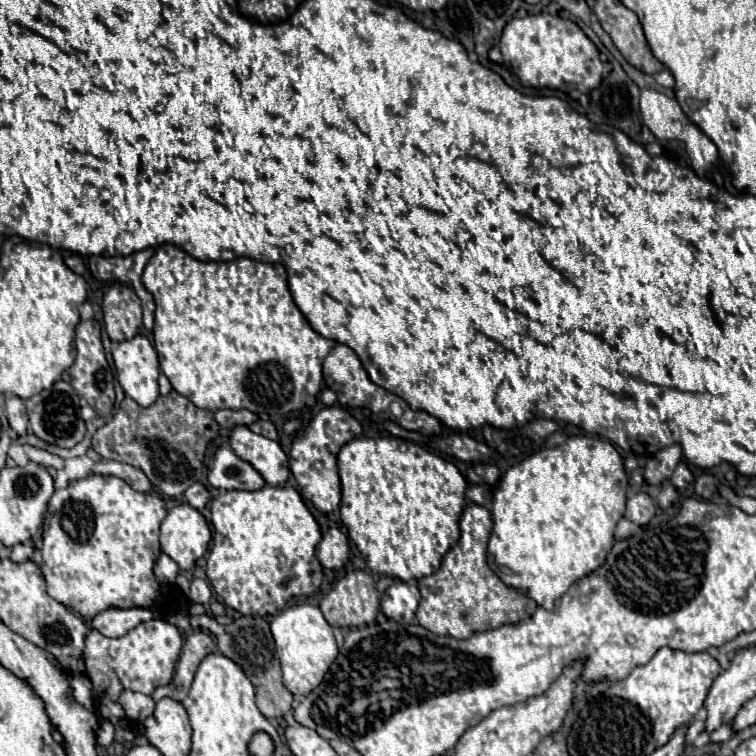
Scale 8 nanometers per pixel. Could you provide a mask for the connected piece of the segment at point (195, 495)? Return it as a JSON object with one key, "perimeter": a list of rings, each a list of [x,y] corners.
{"perimeter":[[[193,484],[193,486],[189,486],[187,490],[185,490],[185,498],[187,498],[187,502],[193,506],[193,508],[197,508],[197,510],[203,510],[205,508],[205,504],[209,502],[209,492],[207,492],[207,488],[203,486],[203,484]]]}

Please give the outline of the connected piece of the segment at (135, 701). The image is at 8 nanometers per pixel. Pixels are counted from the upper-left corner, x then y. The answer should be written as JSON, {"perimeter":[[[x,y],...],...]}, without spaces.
{"perimeter":[[[123,690],[119,694],[119,704],[123,706],[127,718],[135,722],[143,722],[147,716],[153,714],[153,708],[155,708],[155,702],[151,700],[151,696],[145,696],[133,690]]]}

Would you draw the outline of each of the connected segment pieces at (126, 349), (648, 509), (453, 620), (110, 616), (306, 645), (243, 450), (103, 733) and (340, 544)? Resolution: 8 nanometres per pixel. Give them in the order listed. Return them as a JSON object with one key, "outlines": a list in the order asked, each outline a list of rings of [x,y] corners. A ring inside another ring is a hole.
{"outlines":[[[[137,334],[131,340],[115,344],[113,362],[117,368],[117,380],[125,394],[139,406],[151,406],[159,396],[159,360],[157,350],[147,336]]],[[[637,492],[633,496],[629,496],[627,500],[627,512],[625,518],[629,518],[635,524],[647,524],[653,514],[655,514],[655,502],[649,498],[649,494],[645,492]]],[[[469,504],[461,514],[461,538],[459,542],[443,556],[443,562],[437,572],[419,580],[421,604],[417,608],[417,620],[423,628],[439,636],[469,638],[479,630],[493,630],[503,624],[519,622],[531,616],[537,610],[525,590],[515,590],[505,586],[501,578],[487,564],[487,542],[493,528],[491,512],[485,506]]],[[[109,608],[93,618],[93,628],[99,630],[103,636],[119,638],[125,636],[129,630],[139,626],[141,622],[153,620],[155,614],[149,608]]],[[[299,604],[299,606],[291,606],[279,612],[271,622],[271,632],[275,638],[277,656],[281,660],[285,688],[293,692],[293,696],[309,694],[313,688],[321,684],[325,672],[337,658],[339,650],[337,650],[337,642],[333,636],[333,628],[323,618],[317,606]]],[[[233,426],[229,434],[229,444],[233,452],[249,462],[255,470],[259,470],[269,484],[281,486],[287,482],[287,456],[275,440],[255,434],[247,426]]],[[[105,722],[99,726],[97,730],[97,742],[99,746],[109,746],[113,742],[113,736],[115,736],[115,728],[111,722]]],[[[329,528],[315,548],[315,558],[321,562],[323,568],[337,570],[347,562],[347,556],[349,556],[347,536],[339,528]]]]}

